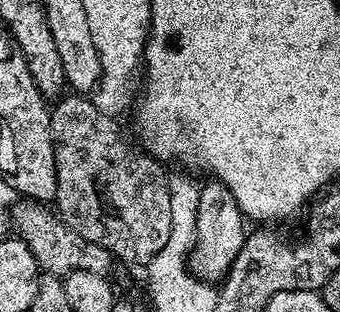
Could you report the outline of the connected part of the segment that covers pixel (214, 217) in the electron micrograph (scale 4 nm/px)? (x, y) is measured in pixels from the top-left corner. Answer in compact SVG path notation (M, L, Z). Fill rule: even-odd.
M211 178L198 189L196 208L196 242L188 258L188 266L197 279L206 282L220 281L229 271L242 249L247 235L245 217L235 202L231 190L221 180Z

